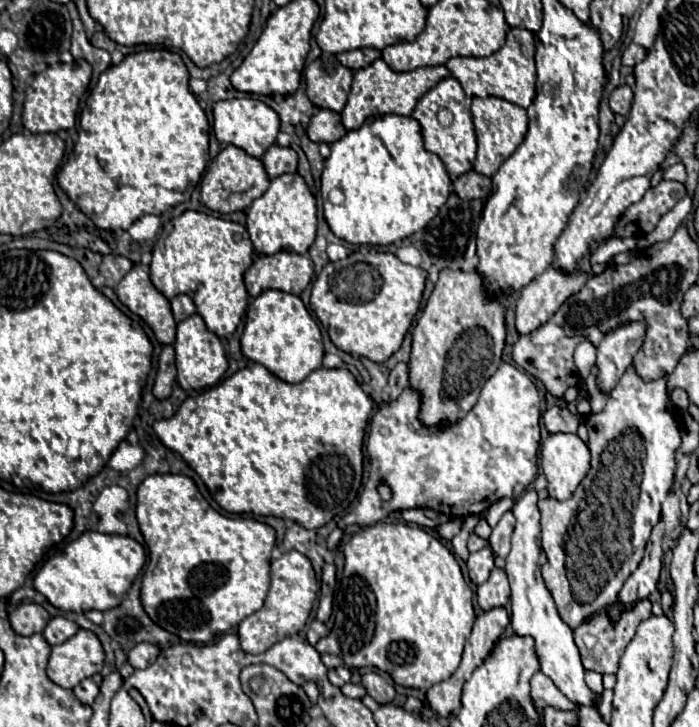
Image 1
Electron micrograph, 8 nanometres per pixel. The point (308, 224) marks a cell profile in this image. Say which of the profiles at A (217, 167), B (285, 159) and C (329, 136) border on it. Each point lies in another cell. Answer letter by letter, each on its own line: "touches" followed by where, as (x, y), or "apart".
A: touches (260, 195)
B: touches (283, 173)
C: apart

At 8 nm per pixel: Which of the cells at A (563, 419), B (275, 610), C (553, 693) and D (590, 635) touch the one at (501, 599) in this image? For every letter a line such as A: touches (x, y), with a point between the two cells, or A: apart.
A: apart
B: apart
C: apart
D: apart

